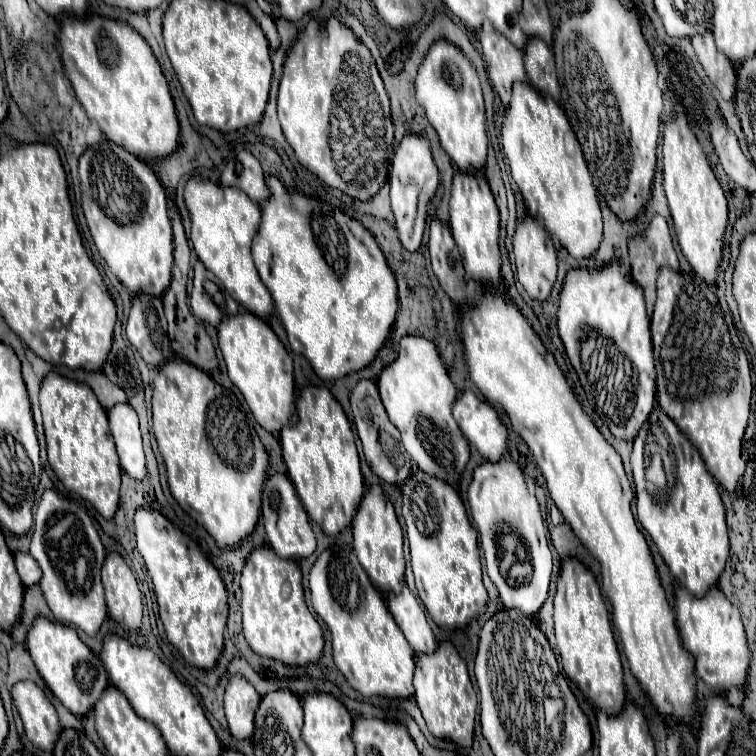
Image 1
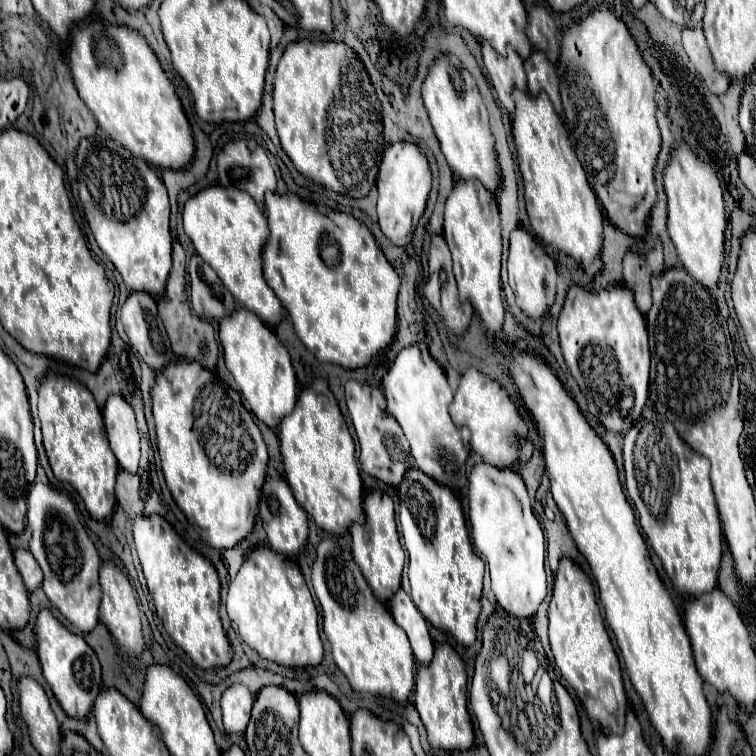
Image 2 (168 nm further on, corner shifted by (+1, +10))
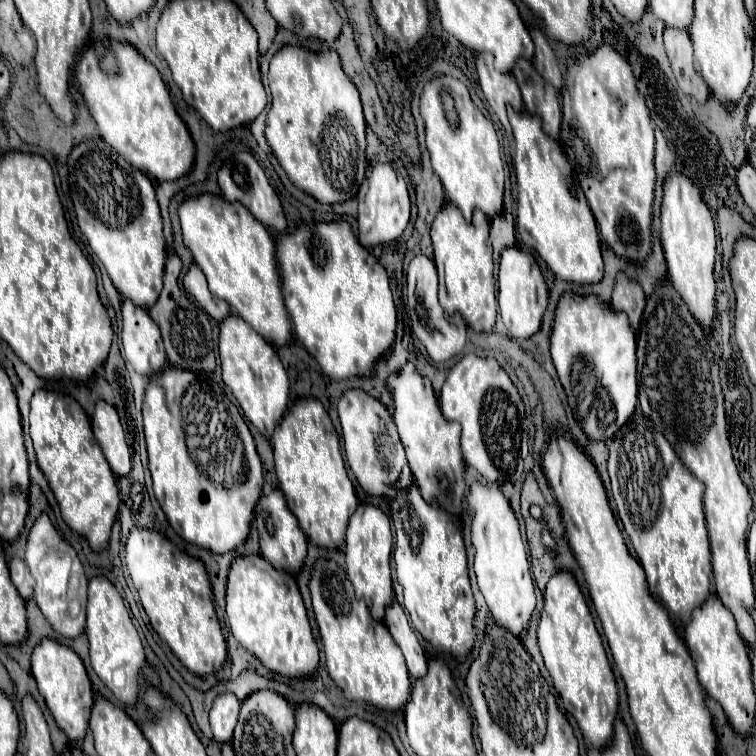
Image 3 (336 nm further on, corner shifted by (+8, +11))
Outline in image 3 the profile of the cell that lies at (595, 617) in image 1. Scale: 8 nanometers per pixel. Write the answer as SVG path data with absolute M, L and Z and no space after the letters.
M560 570L546 584L544 608L538 622L538 644L566 712L576 718L586 740L598 748L606 746L614 732L618 688L590 608L570 572Z

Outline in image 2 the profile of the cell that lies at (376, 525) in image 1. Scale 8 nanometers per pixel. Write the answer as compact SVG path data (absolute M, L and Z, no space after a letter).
M371 491L363 499L363 509L367 515L367 527L359 527L359 525L351 527L353 559L359 565L365 581L369 583L375 599L381 603L389 603L393 593L401 587L401 571L403 571L403 563L405 563L405 553L401 549L397 525L395 525L393 501L387 493Z

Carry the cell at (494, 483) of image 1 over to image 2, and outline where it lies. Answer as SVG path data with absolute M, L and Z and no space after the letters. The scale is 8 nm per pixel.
M479 463L469 475L469 521L473 545L479 557L487 563L491 575L491 589L497 593L497 605L509 615L529 619L535 615L537 607L547 595L545 587L545 535L531 511L531 501L525 483L513 469L495 469L493 465Z

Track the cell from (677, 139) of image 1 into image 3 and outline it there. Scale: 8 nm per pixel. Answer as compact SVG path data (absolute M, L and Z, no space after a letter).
M676 172L664 182L664 200L662 200L662 248L668 262L668 280L680 292L682 300L688 304L692 314L708 330L716 318L716 300L714 300L714 258L716 258L716 226L712 212L702 200L698 186Z

